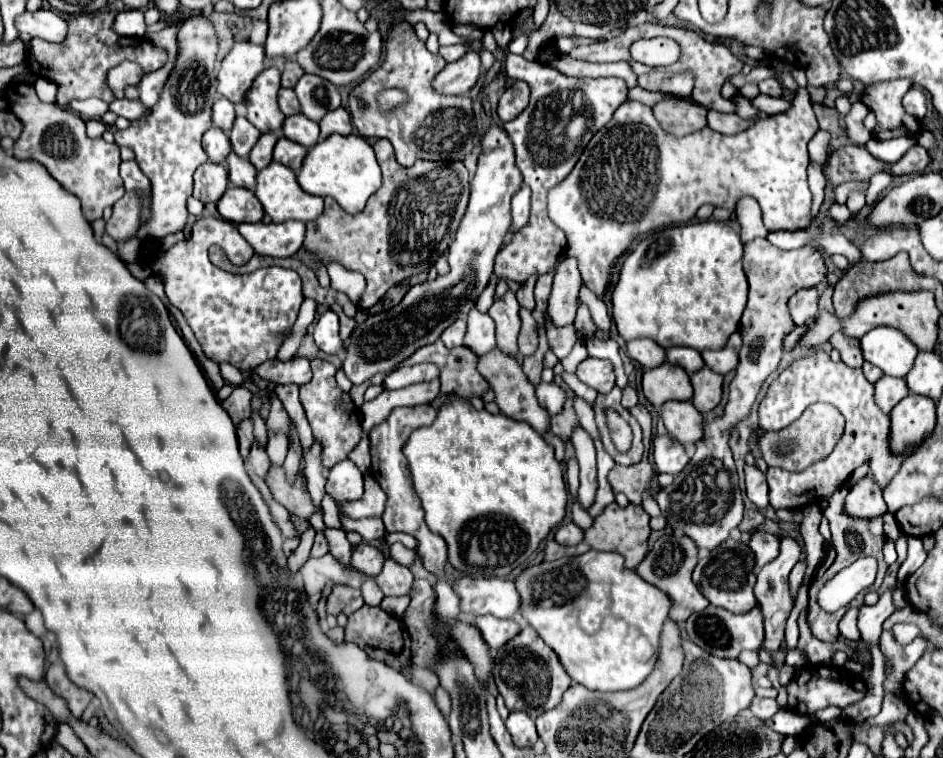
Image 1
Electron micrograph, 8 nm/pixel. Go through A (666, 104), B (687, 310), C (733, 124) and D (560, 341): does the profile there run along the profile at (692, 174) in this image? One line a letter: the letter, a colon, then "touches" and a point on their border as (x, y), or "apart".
A: touches (667, 130)
B: touches (638, 239)
C: touches (735, 133)
D: apart

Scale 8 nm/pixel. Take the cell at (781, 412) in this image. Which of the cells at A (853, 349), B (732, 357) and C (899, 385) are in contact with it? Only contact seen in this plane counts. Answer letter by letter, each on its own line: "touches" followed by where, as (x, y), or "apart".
A: touches (849, 365)
B: apart
C: touches (877, 403)

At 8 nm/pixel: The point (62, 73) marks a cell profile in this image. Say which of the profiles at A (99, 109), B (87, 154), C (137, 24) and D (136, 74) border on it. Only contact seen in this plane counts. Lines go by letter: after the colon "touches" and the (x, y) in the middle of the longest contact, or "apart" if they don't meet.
A: touches (88, 97)
B: touches (60, 106)
C: touches (120, 34)
D: touches (117, 65)

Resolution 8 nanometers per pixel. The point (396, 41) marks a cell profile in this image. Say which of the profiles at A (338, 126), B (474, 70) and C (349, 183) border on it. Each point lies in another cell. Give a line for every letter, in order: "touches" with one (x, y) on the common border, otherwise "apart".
A: touches (350, 119)
B: touches (441, 93)
C: touches (362, 136)

